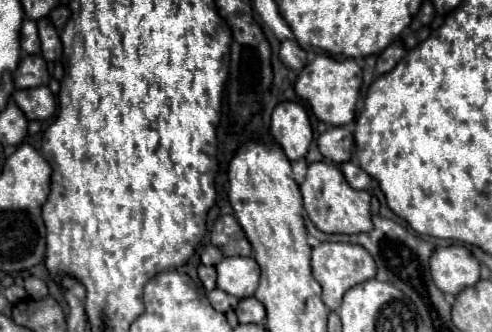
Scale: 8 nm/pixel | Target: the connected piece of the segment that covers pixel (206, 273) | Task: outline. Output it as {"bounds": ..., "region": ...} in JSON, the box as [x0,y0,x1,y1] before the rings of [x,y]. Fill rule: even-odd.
{"bounds":[199,265,217,291],"region":[[[199,265],[199,279],[201,279],[201,283],[203,283],[203,287],[205,287],[207,291],[213,291],[213,289],[215,289],[215,281],[217,281],[215,267]]]}

